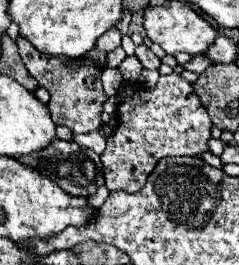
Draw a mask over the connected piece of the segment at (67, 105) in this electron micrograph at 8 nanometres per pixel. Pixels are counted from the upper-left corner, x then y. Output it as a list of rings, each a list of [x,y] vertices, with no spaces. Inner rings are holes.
[[[26,38],[16,40],[20,56],[28,68],[28,72],[36,78],[36,82],[50,92],[50,102],[46,104],[50,110],[52,120],[58,126],[66,126],[72,134],[86,134],[94,132],[102,124],[102,106],[108,100],[102,82],[100,82],[100,66],[76,66],[76,70],[68,70],[68,62],[76,62],[76,58],[52,58],[50,54],[40,54]]]

